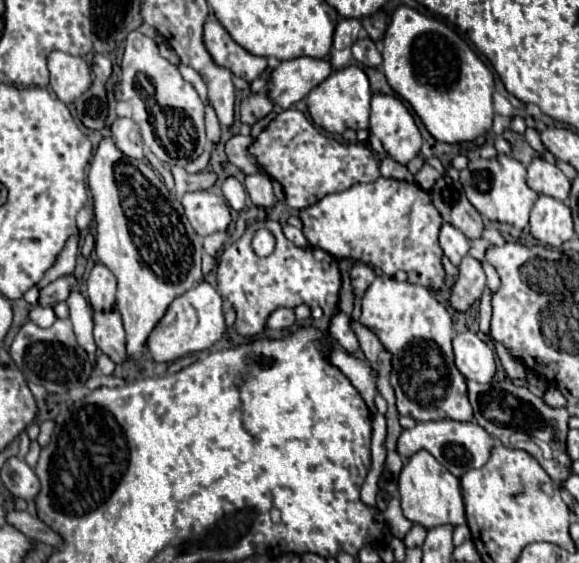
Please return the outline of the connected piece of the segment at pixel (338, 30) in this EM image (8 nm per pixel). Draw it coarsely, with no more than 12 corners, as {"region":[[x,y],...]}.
{"region":[[341,17],[333,49],[351,47],[361,31],[359,19]]}

